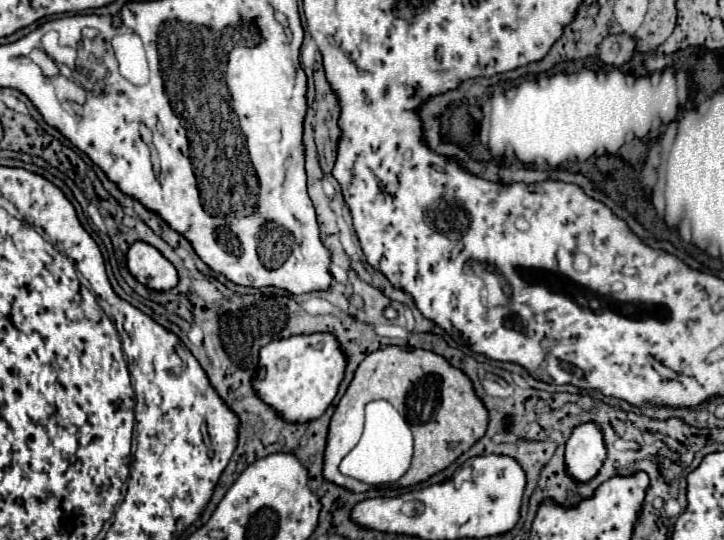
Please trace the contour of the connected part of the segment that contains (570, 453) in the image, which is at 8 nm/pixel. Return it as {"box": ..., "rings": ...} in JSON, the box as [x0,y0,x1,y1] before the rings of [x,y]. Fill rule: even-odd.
{"box":[566,423,606,481],"rings":[[[580,423],[566,441],[568,475],[576,481],[592,479],[606,459],[602,429],[596,423]]]}

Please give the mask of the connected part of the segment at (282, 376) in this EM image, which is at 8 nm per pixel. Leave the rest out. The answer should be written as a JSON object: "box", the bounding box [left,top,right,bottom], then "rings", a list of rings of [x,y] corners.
{"box":[254,333,346,423],"rings":[[[310,333],[278,339],[260,349],[260,367],[254,389],[264,403],[274,407],[286,421],[306,423],[318,419],[334,401],[346,371],[346,355],[336,335]]]}

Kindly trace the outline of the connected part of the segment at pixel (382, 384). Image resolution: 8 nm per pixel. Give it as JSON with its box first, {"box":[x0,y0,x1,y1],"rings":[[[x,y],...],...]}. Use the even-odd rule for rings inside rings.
{"box":[324,347,488,493],"rings":[[[384,347],[374,353],[370,353],[360,367],[356,369],[356,375],[338,403],[334,417],[330,421],[328,431],[328,445],[324,455],[324,477],[336,485],[342,485],[354,493],[368,491],[370,487],[366,483],[358,483],[358,479],[350,479],[338,471],[340,461],[356,447],[362,427],[364,427],[364,407],[370,401],[384,399],[390,401],[392,407],[406,417],[406,423],[414,437],[414,459],[410,463],[410,469],[402,477],[402,487],[416,485],[434,473],[440,473],[448,465],[452,465],[464,451],[468,451],[478,439],[484,437],[488,427],[488,411],[484,403],[476,397],[474,385],[470,377],[452,367],[442,355],[426,349],[402,349],[402,347]],[[422,379],[422,407],[418,411],[408,411],[408,393],[414,391],[414,385]]]}

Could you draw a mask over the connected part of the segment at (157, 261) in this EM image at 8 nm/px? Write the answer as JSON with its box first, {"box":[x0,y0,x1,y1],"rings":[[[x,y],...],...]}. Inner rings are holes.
{"box":[128,241,178,291],"rings":[[[136,241],[128,251],[130,273],[146,287],[156,291],[170,291],[178,285],[176,267],[152,245]]]}

